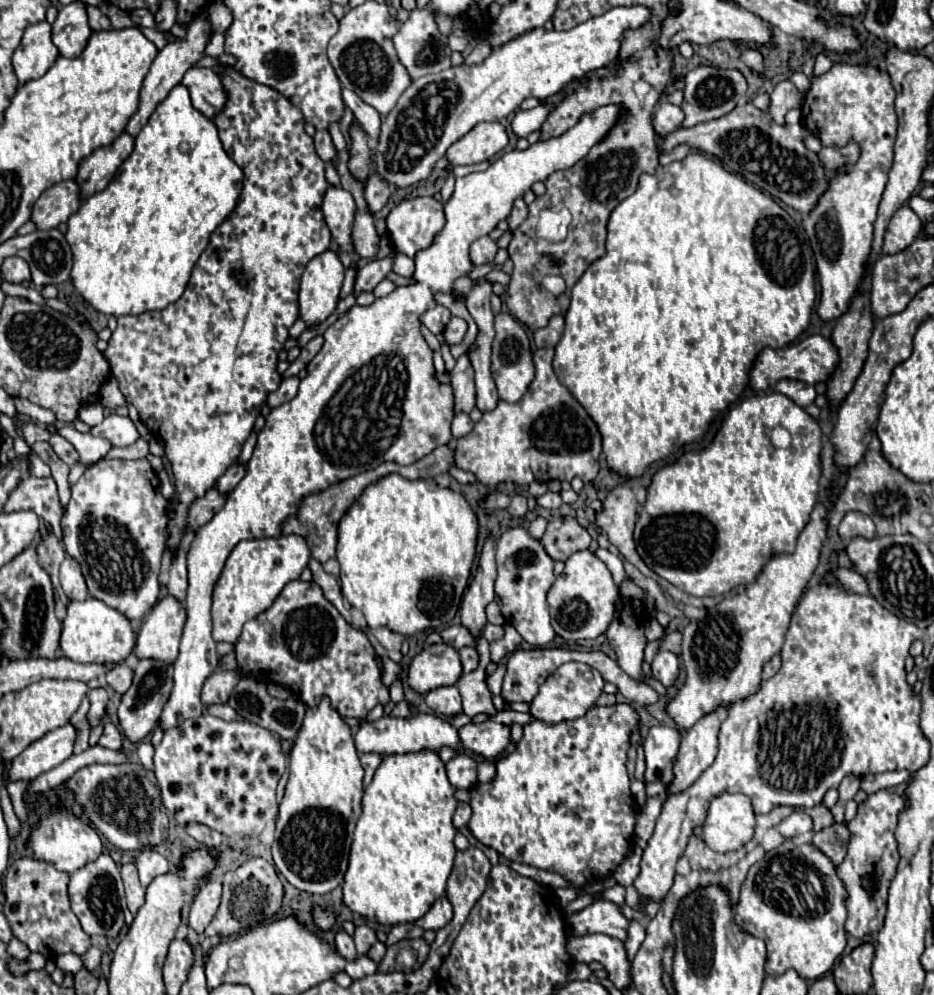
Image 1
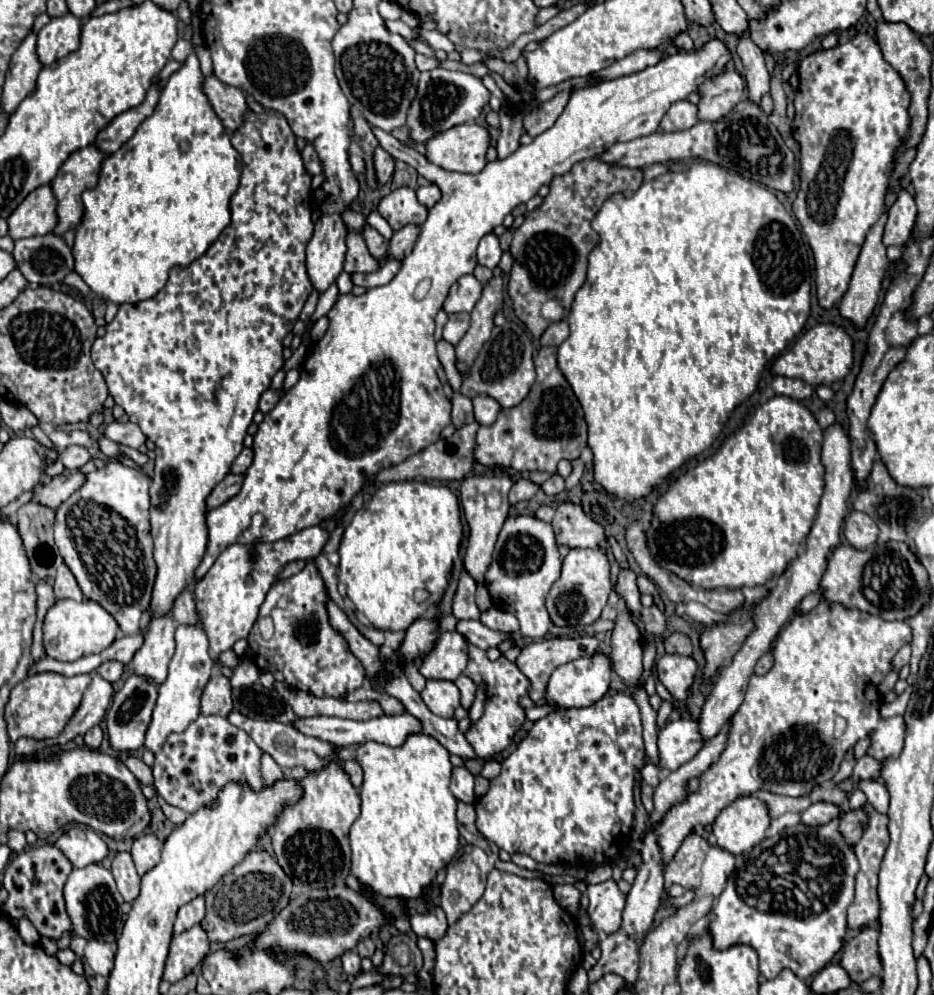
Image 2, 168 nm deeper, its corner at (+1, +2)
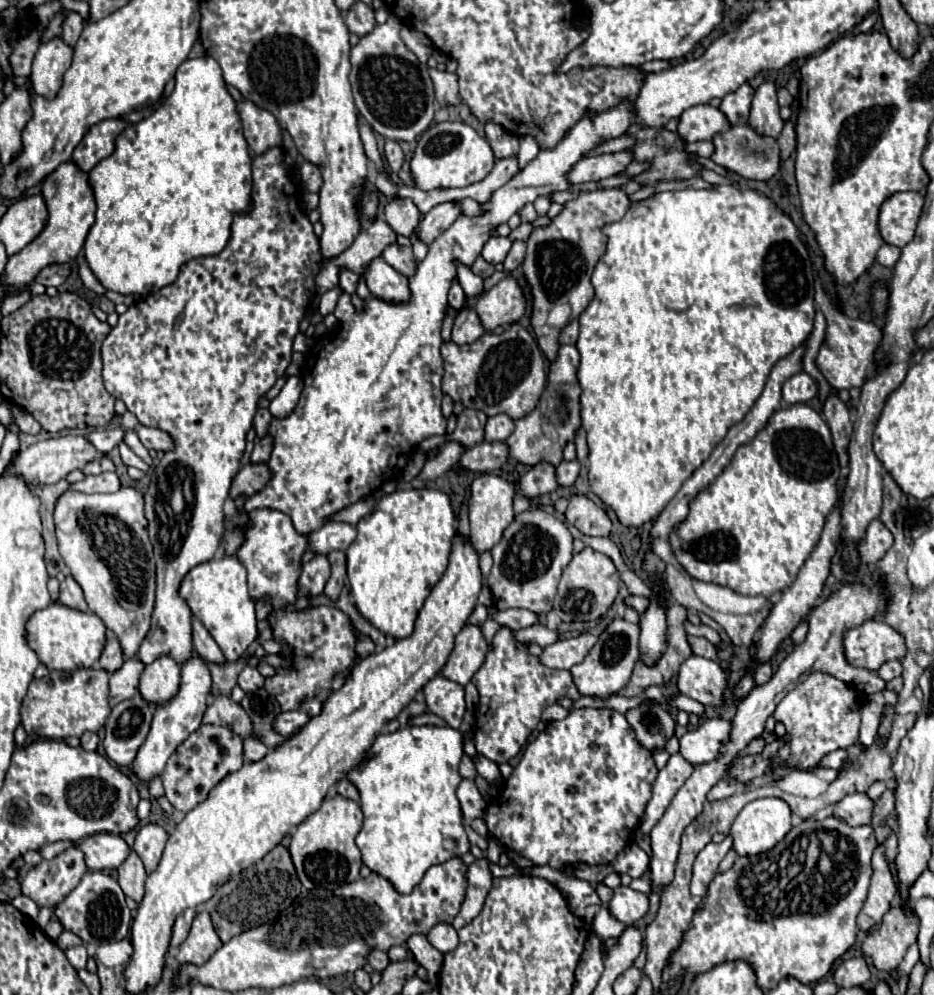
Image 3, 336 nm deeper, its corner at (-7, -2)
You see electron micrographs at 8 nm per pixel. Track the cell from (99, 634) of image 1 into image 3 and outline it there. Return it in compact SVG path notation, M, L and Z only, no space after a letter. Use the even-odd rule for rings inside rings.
M60 602L50 604L44 610L32 614L26 624L26 642L38 654L40 662L52 670L76 670L90 668L102 654L106 642L106 626L92 612L78 612Z

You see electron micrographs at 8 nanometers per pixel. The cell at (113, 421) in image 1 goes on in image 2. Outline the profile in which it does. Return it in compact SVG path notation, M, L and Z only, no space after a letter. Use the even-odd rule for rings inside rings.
M114 420L104 426L104 434L106 434L106 438L110 438L122 446L130 446L130 448L140 448L146 442L146 436L142 434L142 430L132 422L122 424L122 422Z

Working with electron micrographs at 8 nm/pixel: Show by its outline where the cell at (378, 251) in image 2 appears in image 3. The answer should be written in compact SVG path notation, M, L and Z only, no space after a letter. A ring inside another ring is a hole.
M392 244L384 250L382 258L400 274L404 274L406 278L412 276L412 272L416 272L416 260L412 254L412 248L408 246L400 246L400 244Z

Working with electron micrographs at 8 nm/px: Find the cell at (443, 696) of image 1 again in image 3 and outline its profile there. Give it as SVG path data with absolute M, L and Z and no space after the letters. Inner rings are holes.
M438 674L424 686L424 696L430 712L444 718L450 728L460 728L466 710L464 688L460 684Z

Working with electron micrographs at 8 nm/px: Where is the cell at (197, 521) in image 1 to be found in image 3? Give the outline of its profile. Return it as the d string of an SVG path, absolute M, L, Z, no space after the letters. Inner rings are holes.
M260 462L260 464L244 464L240 468L240 472L236 474L236 478L232 480L230 486L230 496L236 498L240 494L252 496L256 492L260 492L260 488L264 488L268 484L268 480L272 478L272 472L268 468L268 462Z

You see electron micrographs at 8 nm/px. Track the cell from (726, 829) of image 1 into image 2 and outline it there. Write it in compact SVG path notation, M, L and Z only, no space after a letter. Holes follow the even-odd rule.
M740 796L716 816L712 834L720 848L742 854L764 838L768 826L770 816L766 806L754 796Z

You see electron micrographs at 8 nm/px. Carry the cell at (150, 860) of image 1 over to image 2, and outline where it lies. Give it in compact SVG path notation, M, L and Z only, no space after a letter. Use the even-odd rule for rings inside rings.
M144 834L134 840L132 858L140 876L144 876L148 870L152 870L160 862L160 852L162 852L162 842L158 842L156 836Z

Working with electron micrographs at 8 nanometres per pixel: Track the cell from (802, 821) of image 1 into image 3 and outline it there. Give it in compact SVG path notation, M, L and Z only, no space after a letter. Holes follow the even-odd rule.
M856 792L836 804L834 816L842 818L850 826L862 826L872 822L872 808L874 808L874 800L868 798L868 794L864 792Z

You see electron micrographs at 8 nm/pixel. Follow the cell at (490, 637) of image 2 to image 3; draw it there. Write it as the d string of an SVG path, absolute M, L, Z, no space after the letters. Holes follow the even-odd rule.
M534 624L530 628L524 628L524 630L518 630L514 632L514 638L522 644L540 644L540 646L550 646L554 644L560 634L556 630L550 630L546 628L544 624Z

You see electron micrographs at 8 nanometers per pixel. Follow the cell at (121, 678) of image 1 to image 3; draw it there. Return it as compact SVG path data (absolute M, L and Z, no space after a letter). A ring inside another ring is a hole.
M108 632L106 636L106 644L104 644L104 652L100 656L100 668L108 670L108 672L114 672L122 666L124 662L124 656L122 656L122 650L120 650L120 644L116 640L116 636L112 632Z

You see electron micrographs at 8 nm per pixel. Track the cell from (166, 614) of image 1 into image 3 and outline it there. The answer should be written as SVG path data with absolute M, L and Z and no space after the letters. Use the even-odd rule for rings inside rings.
M162 656L144 668L140 678L140 696L152 706L160 706L176 696L178 686L180 666L170 656Z

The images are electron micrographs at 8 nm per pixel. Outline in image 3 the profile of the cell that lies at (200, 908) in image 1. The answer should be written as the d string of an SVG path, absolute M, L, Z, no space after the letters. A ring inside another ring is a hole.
M188 908L188 910L184 910L184 912L176 918L174 928L172 928L170 948L178 948L178 946L186 940L186 936L188 936L188 932L190 932L190 926L192 926L194 916L196 916L196 910L190 910L190 908Z

